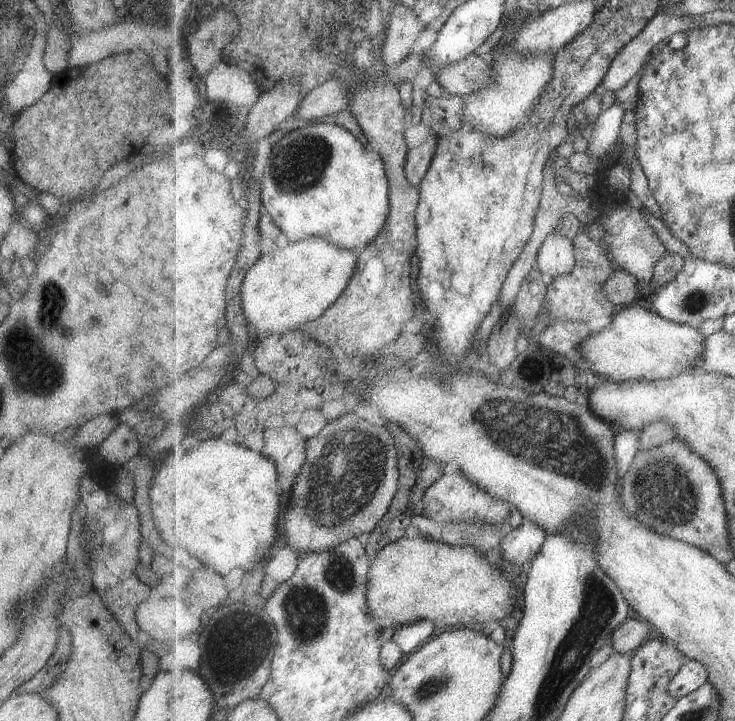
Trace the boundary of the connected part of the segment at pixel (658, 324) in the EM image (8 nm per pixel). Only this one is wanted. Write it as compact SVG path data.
M640 301L619 308L612 321L602 331L582 342L580 353L596 376L609 377L617 382L647 379L670 379L685 372L695 372L695 362L706 351L706 336L699 327L676 323L653 310L641 306Z

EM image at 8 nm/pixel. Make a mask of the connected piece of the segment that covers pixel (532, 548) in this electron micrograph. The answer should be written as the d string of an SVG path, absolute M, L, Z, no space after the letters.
M525 517L518 529L513 529L502 538L502 553L513 564L526 564L542 550L547 535L548 532L539 523Z

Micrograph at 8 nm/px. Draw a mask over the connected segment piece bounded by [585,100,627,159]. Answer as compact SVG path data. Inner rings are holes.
M615 103L597 118L594 118L592 138L589 140L586 153L598 159L605 159L610 148L619 142L622 122L627 110L620 103Z

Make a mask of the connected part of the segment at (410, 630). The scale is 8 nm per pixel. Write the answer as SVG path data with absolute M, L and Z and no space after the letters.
M430 620L416 622L410 625L399 626L395 630L391 640L401 647L404 654L412 654L417 648L421 648L441 629Z

